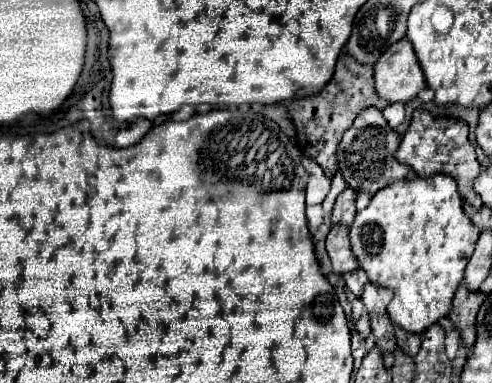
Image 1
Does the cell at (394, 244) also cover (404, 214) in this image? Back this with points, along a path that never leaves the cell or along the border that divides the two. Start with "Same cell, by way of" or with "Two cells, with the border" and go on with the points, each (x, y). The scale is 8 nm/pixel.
Same cell, by way of (393, 226)

